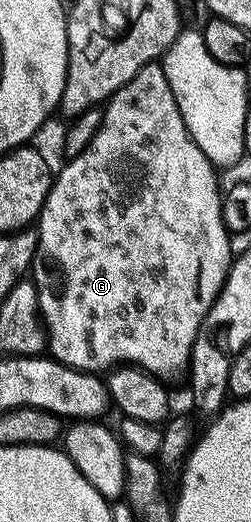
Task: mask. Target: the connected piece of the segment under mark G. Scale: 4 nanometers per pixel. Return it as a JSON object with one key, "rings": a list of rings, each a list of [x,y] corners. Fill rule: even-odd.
{"rings":[[[161,65],[144,68],[136,76],[136,80],[132,80],[132,84],[116,92],[116,96],[105,107],[104,124],[100,132],[96,132],[96,140],[92,140],[92,144],[88,144],[88,148],[78,158],[71,158],[65,164],[67,166],[62,171],[57,171],[54,187],[51,188],[42,216],[36,223],[38,257],[34,260],[32,271],[32,281],[38,290],[42,320],[48,335],[49,357],[73,370],[82,370],[85,374],[109,372],[119,366],[136,366],[163,380],[178,378],[181,374],[183,377],[191,363],[197,334],[209,310],[225,288],[232,263],[232,235],[226,230],[222,219],[224,194],[221,189],[218,191],[219,171],[208,160],[208,156],[204,156],[196,140],[192,140],[184,124],[180,104],[176,96],[172,96],[172,84],[168,84],[168,76]]]}

